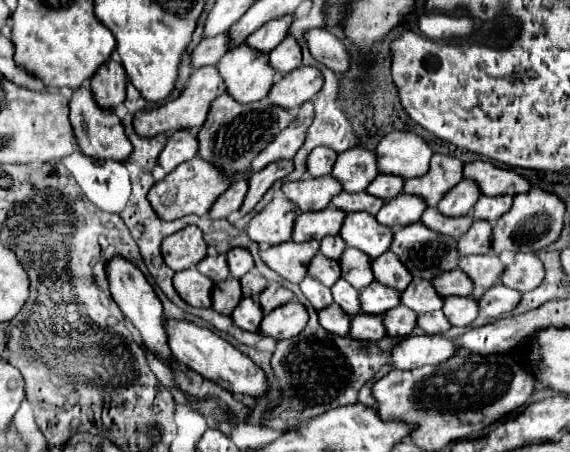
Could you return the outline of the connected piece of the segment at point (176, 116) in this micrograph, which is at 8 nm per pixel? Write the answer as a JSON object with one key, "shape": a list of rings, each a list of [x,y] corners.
{"shape":[[[205,66],[205,68],[197,68],[183,94],[175,100],[165,102],[163,106],[151,110],[151,112],[137,112],[135,116],[135,130],[139,136],[157,136],[163,132],[173,132],[173,130],[181,130],[181,128],[189,128],[189,130],[197,130],[203,122],[205,122],[205,112],[209,112],[209,104],[221,96],[225,92],[225,82],[221,80],[221,74],[217,72],[217,66]]]}

